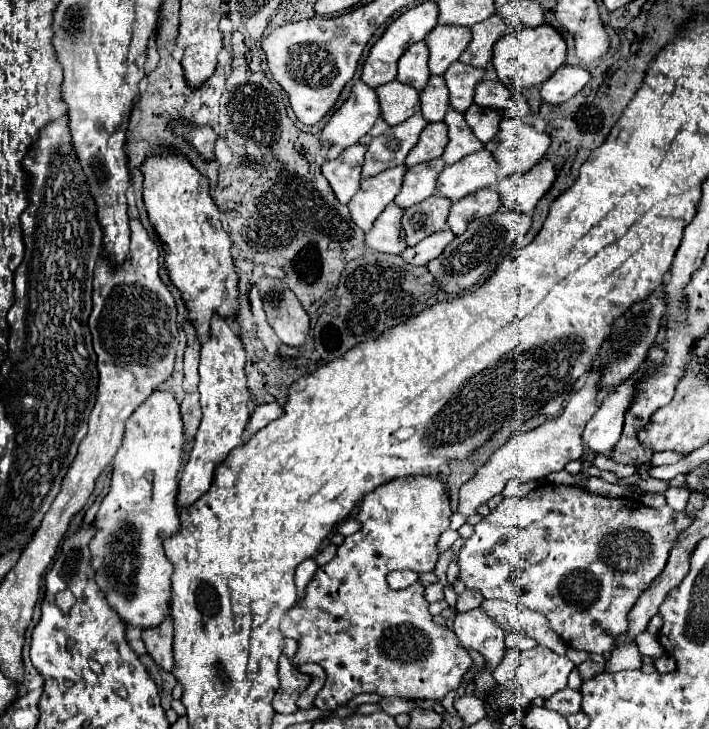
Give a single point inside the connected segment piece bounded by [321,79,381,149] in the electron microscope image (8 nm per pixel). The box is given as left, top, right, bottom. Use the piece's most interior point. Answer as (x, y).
(356, 116)

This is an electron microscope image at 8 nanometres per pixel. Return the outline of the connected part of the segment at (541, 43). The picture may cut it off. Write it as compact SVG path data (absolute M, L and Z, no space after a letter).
M543 23L535 29L519 29L503 35L499 43L495 43L495 55L493 55L493 65L495 71L505 85L513 87L531 87L531 85L541 85L545 83L561 65L567 61L567 45L563 35L551 25Z

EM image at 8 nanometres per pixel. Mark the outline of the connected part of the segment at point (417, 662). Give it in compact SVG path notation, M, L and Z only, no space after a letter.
M405 477L405 479L393 479L393 481L389 481L389 483L381 485L381 487L377 487L373 493L369 493L369 495L363 497L361 507L359 507L359 513L357 513L357 521L361 523L361 529L359 529L357 533L345 537L343 545L341 545L339 551L337 551L337 555L335 555L327 565L321 565L321 567L317 569L317 573L313 575L313 579L311 579L311 581L307 583L307 587L305 587L305 597L303 597L301 601L297 601L295 607L293 607L291 611L287 611L287 613L283 615L281 627L279 627L281 633L283 633L283 637L291 637L291 639L295 639L295 641L299 643L299 651L297 651L297 655L293 657L293 663L307 663L307 661L311 661L311 663L319 663L319 665L325 669L327 679L325 679L325 685L323 685L323 689L317 693L317 699L315 699L315 705L317 705L319 709L331 709L331 711L335 711L335 705L341 707L341 705L349 703L349 701L351 701L355 695L359 695L359 693L377 693L377 695L381 695L381 697L403 697L403 699L413 699L413 701L417 701L417 699L435 699L435 701L439 701L439 699L443 699L449 691L455 691L455 689L459 687L461 677L469 671L469 667L473 665L473 659L469 657L469 653L467 653L465 649L461 649L461 645L457 643L457 635L455 635L451 629L441 627L441 625L437 625L437 623L433 621L433 615L431 615L429 609L427 609L429 603L427 603L425 597L423 597L423 585L421 585L421 583L413 583L413 585L407 587L407 589L393 591L393 589L387 585L387 579L385 579L387 573L391 573L395 570L408 569L418 574L433 571L435 563L437 563L437 557L439 557L439 553L437 553L437 541L439 541L441 533L449 527L451 515L453 515L453 513L451 513L449 495L447 495L447 491L445 491L445 485L443 485L439 479L435 479L435 477Z

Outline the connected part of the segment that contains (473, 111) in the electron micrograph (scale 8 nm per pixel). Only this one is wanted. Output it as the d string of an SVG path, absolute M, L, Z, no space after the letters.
M471 105L467 109L467 113L465 113L465 119L467 119L471 131L475 133L475 137L481 143L489 143L497 135L497 131L499 131L501 115L497 111L493 111L493 109Z

